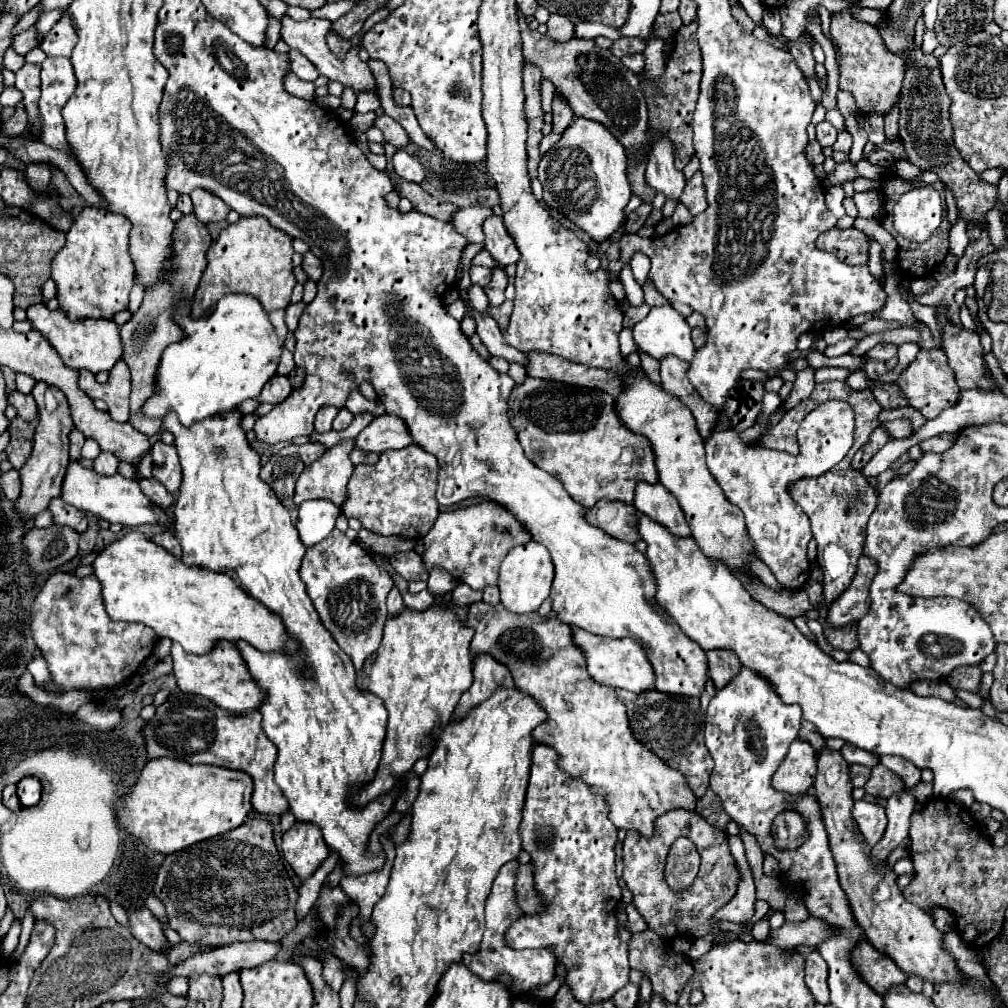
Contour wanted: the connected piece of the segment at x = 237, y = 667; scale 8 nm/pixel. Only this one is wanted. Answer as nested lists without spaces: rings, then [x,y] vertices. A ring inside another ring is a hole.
[[[218,641],[206,655],[190,655],[178,643],[172,643],[170,655],[174,661],[174,677],[180,691],[202,695],[212,703],[216,703],[218,707],[232,713],[256,709],[258,701],[262,701],[262,691],[254,685],[234,643],[230,645],[230,641]]]

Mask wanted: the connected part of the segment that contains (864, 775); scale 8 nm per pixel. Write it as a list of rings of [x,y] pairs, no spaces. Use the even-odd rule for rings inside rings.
[[[852,763],[852,765],[848,765],[848,773],[850,773],[850,779],[852,779],[854,787],[864,787],[866,781],[868,781],[868,775],[870,775],[870,767]],[[854,775],[856,775],[856,779],[854,779]]]

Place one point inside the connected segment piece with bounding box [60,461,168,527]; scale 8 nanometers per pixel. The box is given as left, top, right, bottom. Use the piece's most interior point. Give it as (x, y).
(119, 500)

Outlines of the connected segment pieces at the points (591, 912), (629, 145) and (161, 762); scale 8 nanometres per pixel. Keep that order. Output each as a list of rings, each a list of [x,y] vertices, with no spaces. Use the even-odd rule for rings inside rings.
[[[534,745],[532,749],[530,783],[520,837],[522,849],[532,855],[534,883],[536,889],[544,895],[546,911],[540,915],[522,915],[522,919],[508,929],[506,941],[516,949],[552,947],[558,961],[566,965],[566,983],[572,987],[574,997],[578,997],[584,1005],[614,995],[616,989],[622,989],[622,985],[628,983],[630,971],[628,949],[618,939],[614,913],[616,905],[620,903],[620,887],[614,873],[614,843],[618,839],[618,831],[608,819],[604,797],[600,793],[590,793],[582,781],[574,781],[572,777],[566,777],[566,773],[560,773],[556,765],[556,753],[546,745]]]
[[[518,11],[518,23],[522,29],[524,59],[542,71],[542,77],[554,83],[558,93],[568,99],[574,115],[600,121],[608,131],[630,151],[640,151],[640,145],[648,141],[648,109],[640,87],[640,77],[626,69],[618,57],[608,49],[600,49],[594,41],[572,37],[566,43],[552,41],[548,35],[532,31]]]
[[[164,757],[164,759],[150,759],[144,765],[136,783],[126,791],[126,795],[120,797],[120,801],[116,801],[114,809],[122,829],[132,833],[136,839],[140,839],[146,847],[154,849],[156,853],[170,855],[174,851],[186,849],[198,841],[222,835],[242,825],[248,813],[252,811],[250,795],[252,795],[252,779],[242,771],[232,771],[212,765],[190,765]]]

